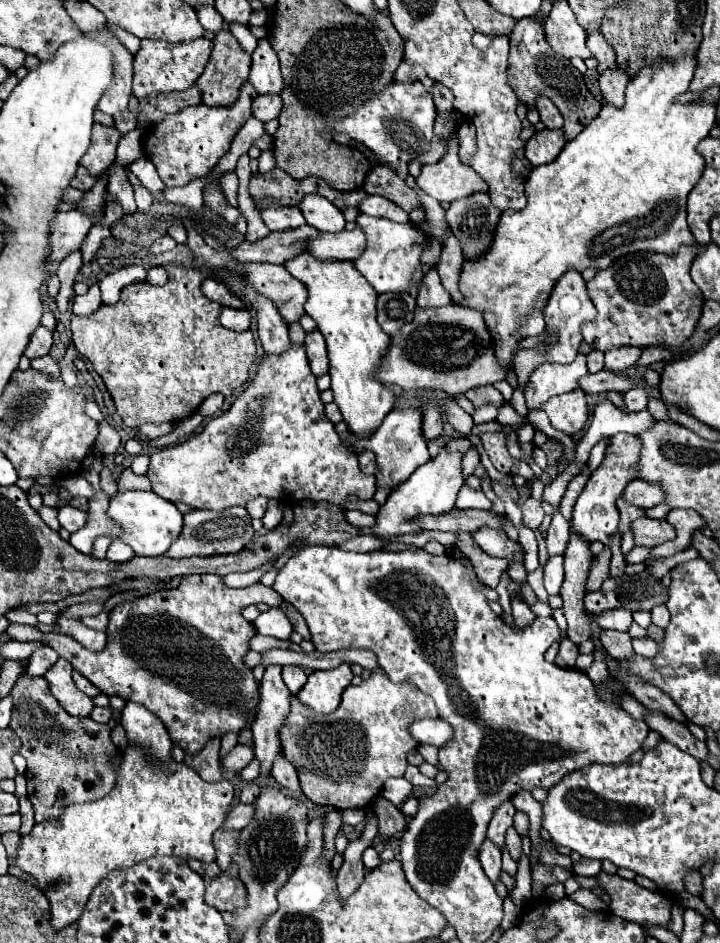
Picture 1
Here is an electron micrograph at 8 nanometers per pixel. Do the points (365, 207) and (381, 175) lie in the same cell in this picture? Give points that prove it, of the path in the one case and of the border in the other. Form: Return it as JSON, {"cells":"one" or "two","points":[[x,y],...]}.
{"cells":"two","points":[[367,195],[378,195],[388,198],[388,200],[391,200],[394,204],[400,206],[402,210],[409,213]]}

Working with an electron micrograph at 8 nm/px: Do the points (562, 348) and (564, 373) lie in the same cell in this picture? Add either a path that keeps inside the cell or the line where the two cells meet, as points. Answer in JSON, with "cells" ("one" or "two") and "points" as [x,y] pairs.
{"cells":"two","points":[[536,368],[538,366],[541,366],[541,363],[546,362],[558,364],[572,363],[573,359],[576,359],[576,356],[579,354],[579,352]]}

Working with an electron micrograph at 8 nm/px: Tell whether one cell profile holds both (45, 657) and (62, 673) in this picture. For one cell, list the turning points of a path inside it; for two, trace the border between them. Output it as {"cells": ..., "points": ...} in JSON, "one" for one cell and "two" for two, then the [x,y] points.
{"cells":"two","points":[[44,677],[44,674],[58,661],[59,657]]}

